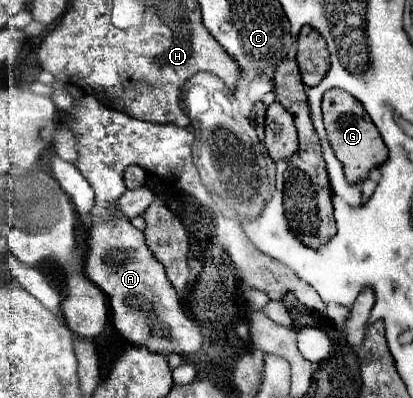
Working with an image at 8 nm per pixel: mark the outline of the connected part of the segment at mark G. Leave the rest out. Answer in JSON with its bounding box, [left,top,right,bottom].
[322,89,388,183]

